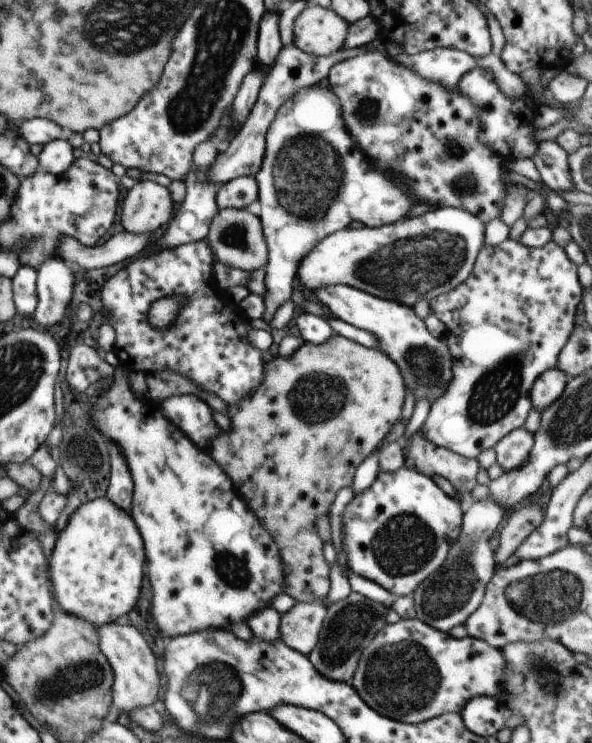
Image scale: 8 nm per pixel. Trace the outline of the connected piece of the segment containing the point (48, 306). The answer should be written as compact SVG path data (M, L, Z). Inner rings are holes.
M48 258L38 268L36 294L38 304L30 318L44 328L65 322L64 314L69 308L74 292L74 274L77 268L63 259Z

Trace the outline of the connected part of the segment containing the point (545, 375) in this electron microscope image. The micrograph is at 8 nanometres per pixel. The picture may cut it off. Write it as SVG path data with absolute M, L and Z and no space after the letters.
M557 367L545 370L537 379L535 379L531 388L531 403L532 406L542 412L546 410L552 402L556 402L560 398L568 378L564 372L558 370Z

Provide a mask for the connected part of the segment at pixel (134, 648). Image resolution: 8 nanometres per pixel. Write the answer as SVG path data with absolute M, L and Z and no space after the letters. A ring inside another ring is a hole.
M122 622L106 623L97 627L101 637L101 651L112 665L116 678L114 679L114 714L130 714L138 708L154 707L156 696L160 692L160 676L158 676L158 662L142 638L142 634L130 625L122 626Z

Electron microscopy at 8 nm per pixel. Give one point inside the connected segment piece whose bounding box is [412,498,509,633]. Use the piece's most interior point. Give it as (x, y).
(451, 595)

